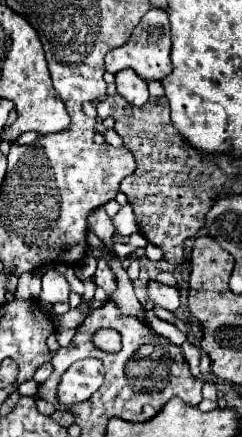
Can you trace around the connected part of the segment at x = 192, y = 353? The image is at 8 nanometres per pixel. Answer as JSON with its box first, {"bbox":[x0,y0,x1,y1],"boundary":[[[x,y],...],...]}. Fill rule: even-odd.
{"bbox":[182,341,200,377],"boundary":[[[186,341],[186,343],[182,345],[182,351],[184,351],[184,357],[186,357],[188,365],[190,365],[192,375],[200,377],[200,369],[198,369],[198,363],[200,363],[200,351],[198,351],[198,347],[194,347],[192,343]]]}

